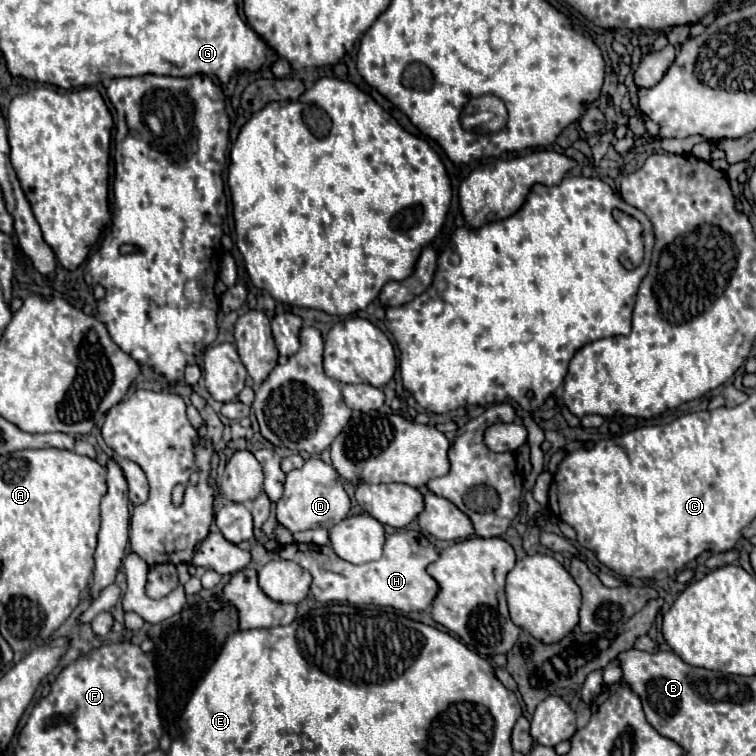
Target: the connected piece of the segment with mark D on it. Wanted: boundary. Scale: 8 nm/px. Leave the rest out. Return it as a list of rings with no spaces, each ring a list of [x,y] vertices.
[[[308,458],[302,468],[286,474],[284,494],[276,504],[276,520],[290,532],[300,532],[308,528],[326,528],[330,530],[334,524],[346,518],[350,510],[350,498],[342,486],[342,478],[338,472],[324,464],[320,458]]]

